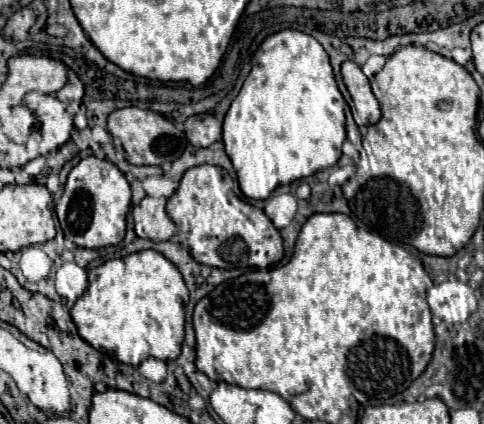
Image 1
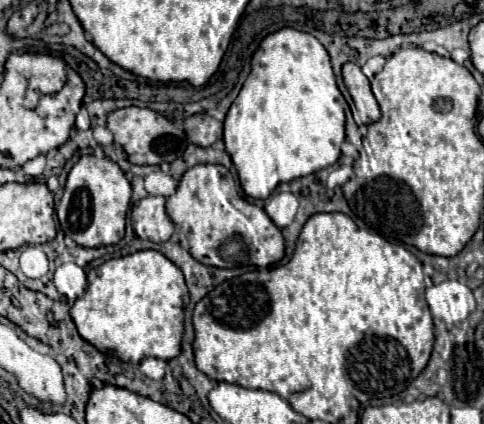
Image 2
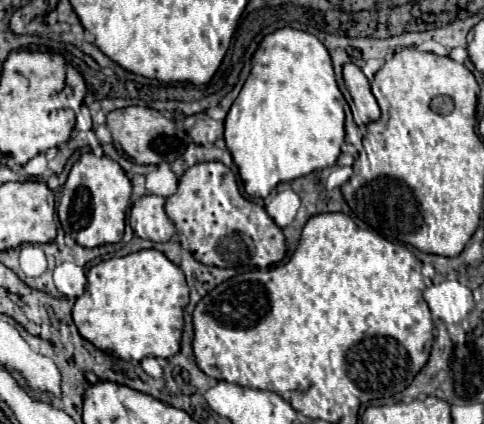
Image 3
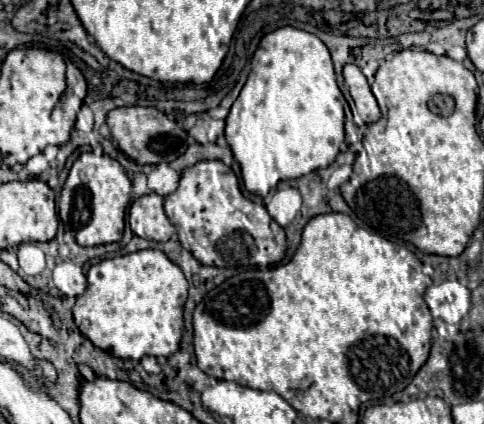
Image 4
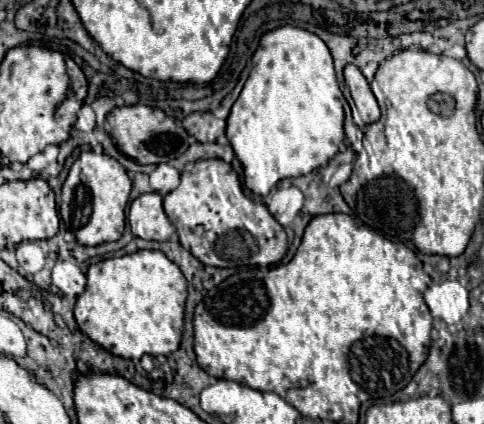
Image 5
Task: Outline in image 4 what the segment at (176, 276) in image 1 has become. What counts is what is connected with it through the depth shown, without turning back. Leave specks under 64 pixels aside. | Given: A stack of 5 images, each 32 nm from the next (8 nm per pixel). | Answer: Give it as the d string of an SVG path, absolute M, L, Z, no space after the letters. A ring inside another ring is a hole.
M160 250L102 260L88 270L86 292L74 304L74 322L94 346L126 360L142 356L170 356L182 338L182 312L188 300L188 282L180 268Z

